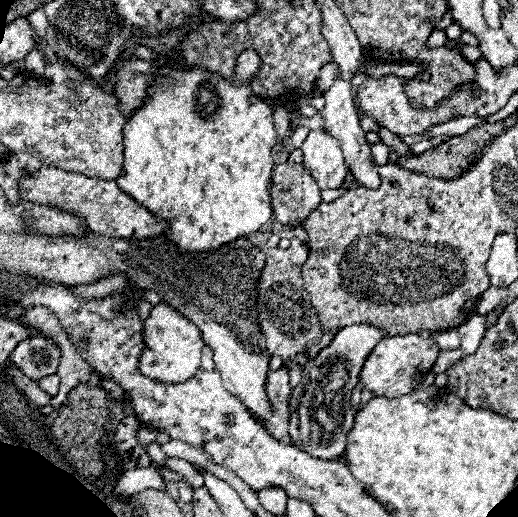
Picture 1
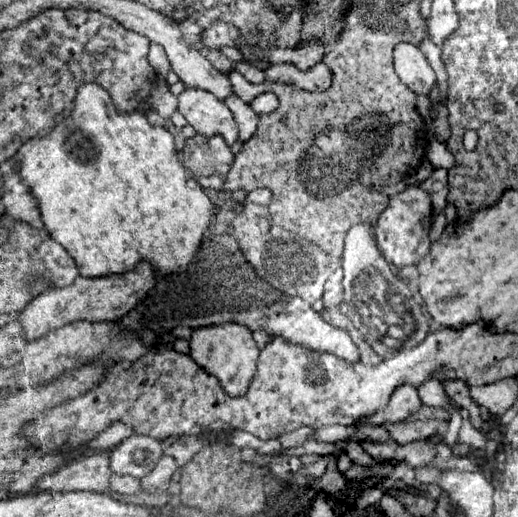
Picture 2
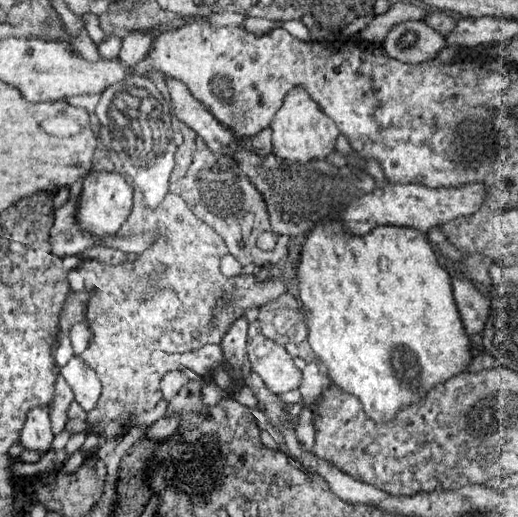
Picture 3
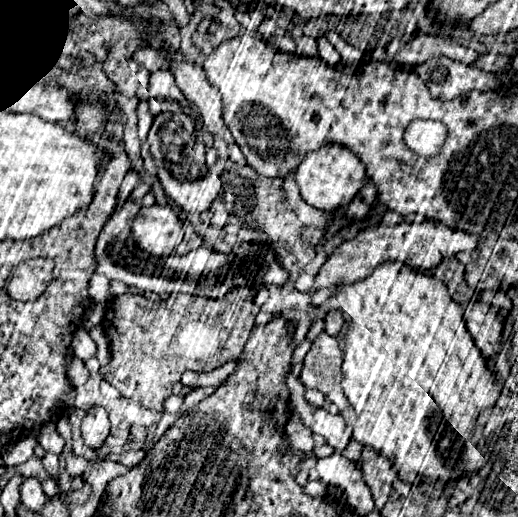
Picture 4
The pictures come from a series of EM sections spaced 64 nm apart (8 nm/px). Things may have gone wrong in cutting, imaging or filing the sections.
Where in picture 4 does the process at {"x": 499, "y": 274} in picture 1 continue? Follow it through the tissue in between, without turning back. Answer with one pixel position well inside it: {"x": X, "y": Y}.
{"x": 96, "y": 427}

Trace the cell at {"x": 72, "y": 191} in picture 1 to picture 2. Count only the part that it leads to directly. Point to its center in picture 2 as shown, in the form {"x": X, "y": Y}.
{"x": 109, "y": 297}

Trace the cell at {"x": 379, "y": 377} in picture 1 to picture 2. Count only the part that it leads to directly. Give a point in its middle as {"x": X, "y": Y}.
{"x": 401, "y": 234}

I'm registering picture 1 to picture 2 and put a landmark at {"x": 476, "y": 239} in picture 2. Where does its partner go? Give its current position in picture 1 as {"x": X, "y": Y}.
{"x": 437, "y": 422}

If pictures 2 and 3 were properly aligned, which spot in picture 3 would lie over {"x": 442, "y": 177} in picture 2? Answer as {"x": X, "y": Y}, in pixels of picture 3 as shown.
{"x": 53, "y": 247}

